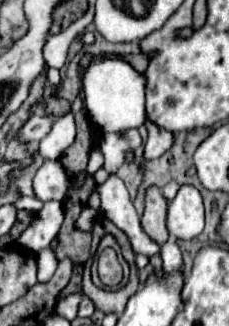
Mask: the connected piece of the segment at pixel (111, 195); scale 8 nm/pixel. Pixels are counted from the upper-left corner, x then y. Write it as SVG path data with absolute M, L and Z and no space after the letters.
M109 176L107 182L97 186L97 192L101 196L101 212L131 238L135 252L137 254L159 254L161 248L143 232L139 224L139 216L133 208L133 202L121 178Z

